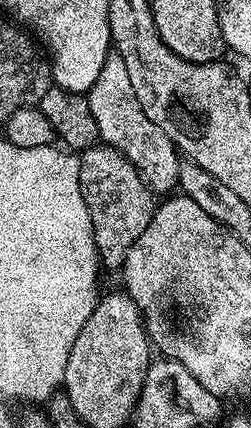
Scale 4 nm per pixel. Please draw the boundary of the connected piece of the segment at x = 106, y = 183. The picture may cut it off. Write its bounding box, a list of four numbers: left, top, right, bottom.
[78,143,157,270]

